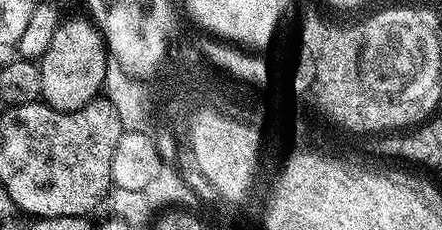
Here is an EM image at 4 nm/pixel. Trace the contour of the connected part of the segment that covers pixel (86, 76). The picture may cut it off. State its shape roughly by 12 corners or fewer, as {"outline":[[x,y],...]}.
{"outline":[[63,17],[38,62],[41,101],[84,108],[103,89],[106,42]]}

